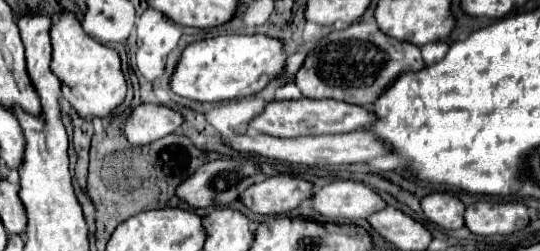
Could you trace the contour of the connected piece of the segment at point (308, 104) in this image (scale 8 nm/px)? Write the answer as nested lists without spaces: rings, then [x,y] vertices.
[[[295,99],[295,101],[271,101],[265,109],[249,121],[249,127],[273,135],[273,137],[301,137],[301,135],[335,135],[335,133],[349,133],[365,127],[375,117],[365,107],[347,105],[343,101],[315,101],[315,99]]]

